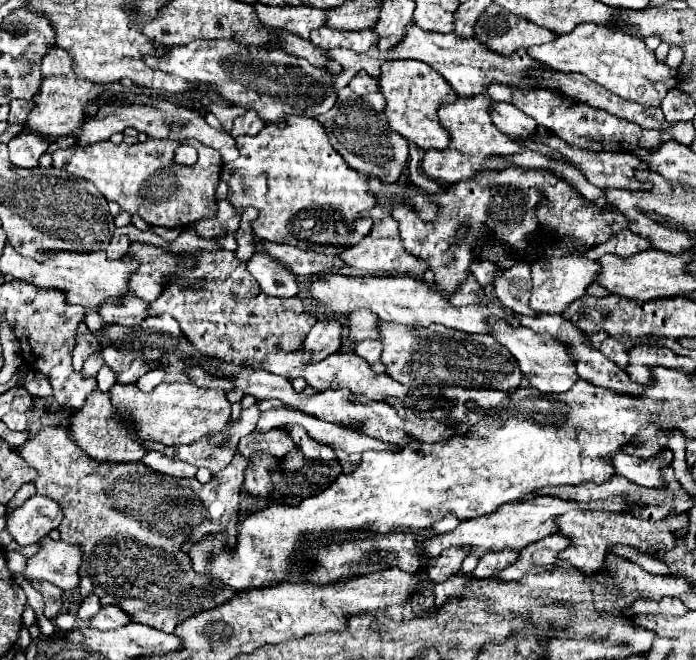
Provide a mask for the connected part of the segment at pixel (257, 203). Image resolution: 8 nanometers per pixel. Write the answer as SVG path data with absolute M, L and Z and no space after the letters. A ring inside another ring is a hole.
M289 115L289 125L285 129L279 129L275 123L267 123L255 137L243 135L235 141L241 155L229 165L223 165L221 179L229 185L227 199L239 213L243 213L249 205L259 211L259 217L253 223L253 233L257 239L281 245L285 243L323 255L339 255L341 251L357 245L371 231L373 221L359 219L363 219L361 213L373 209L379 199L369 189L365 177L351 169L347 161L331 147L327 133L317 119Z

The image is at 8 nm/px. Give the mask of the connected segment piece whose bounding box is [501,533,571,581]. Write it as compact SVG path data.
M553 533L553 535L547 535L547 537L540 541L531 543L529 547L523 547L519 551L519 559L517 563L509 565L503 573L501 573L501 579L505 581L515 581L515 579L521 579L523 573L527 573L531 567L543 567L547 571L551 571L553 567L559 567L561 565L561 559L559 559L559 553L563 549L567 549L571 545L571 539L561 535L561 533Z

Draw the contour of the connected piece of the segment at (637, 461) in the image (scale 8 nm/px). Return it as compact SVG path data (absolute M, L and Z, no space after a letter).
M663 449L661 453L657 453L655 457L649 457L649 459L633 457L633 455L627 455L627 453L617 453L613 457L613 465L617 469L617 475L627 477L635 485L653 487L653 489L663 487L661 469L669 467L671 461L673 461L671 449Z

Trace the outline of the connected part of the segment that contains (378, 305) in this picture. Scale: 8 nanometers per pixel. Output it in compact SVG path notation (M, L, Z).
M329 275L311 281L311 297L327 307L331 307L339 315L347 315L357 309L371 309L379 315L381 321L393 321L401 325L413 327L429 327L431 323L441 323L449 329L463 331L463 333L481 333L487 335L491 331L489 321L499 319L509 323L511 327L519 327L521 321L501 305L485 305L475 303L467 307L455 307L449 303L447 297L433 291L421 277L413 275L399 275L399 277L343 277L343 275Z

